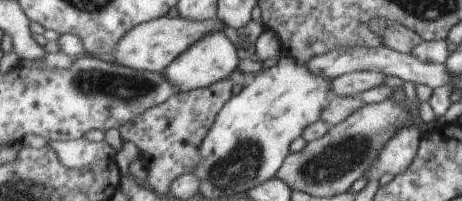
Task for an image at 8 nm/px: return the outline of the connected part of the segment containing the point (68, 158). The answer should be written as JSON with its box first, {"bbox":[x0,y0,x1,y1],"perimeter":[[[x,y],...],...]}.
{"bbox":[49,138,117,168],"perimeter":[[[79,138],[78,140],[51,141],[49,142],[56,152],[58,158],[64,166],[68,168],[82,168],[88,164],[94,164],[96,160],[106,160],[106,158],[116,158],[117,152],[108,142],[90,142]]]}

